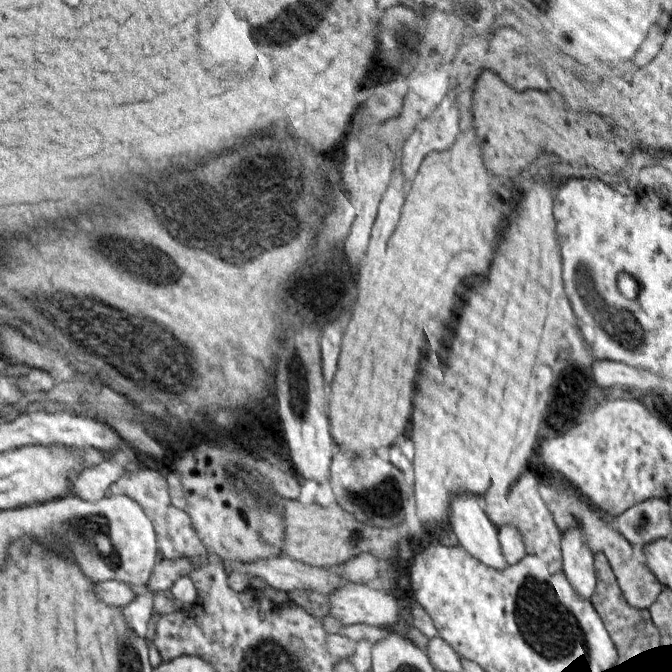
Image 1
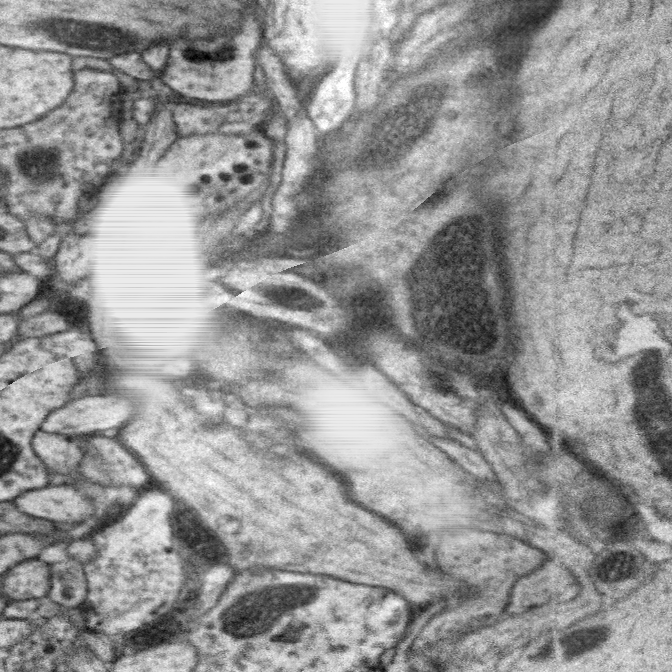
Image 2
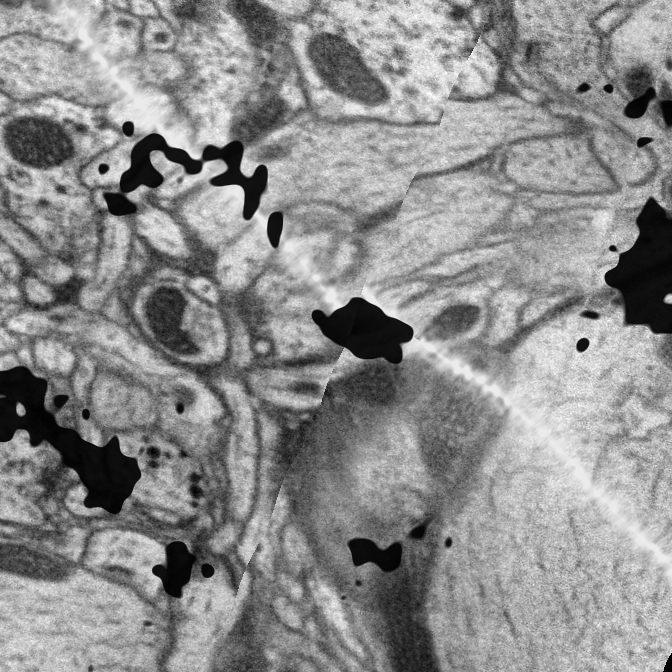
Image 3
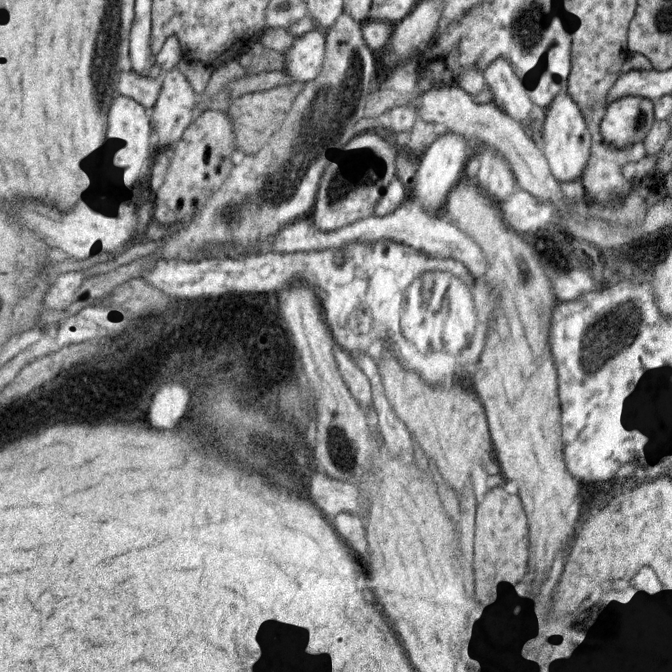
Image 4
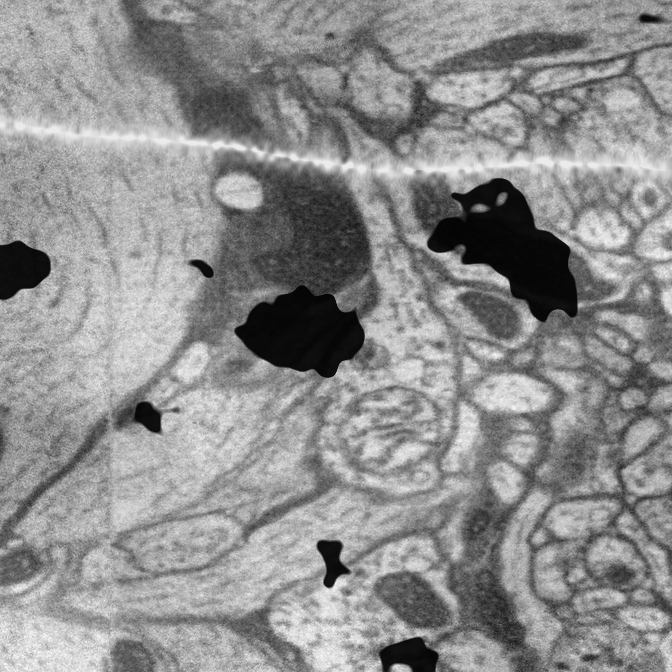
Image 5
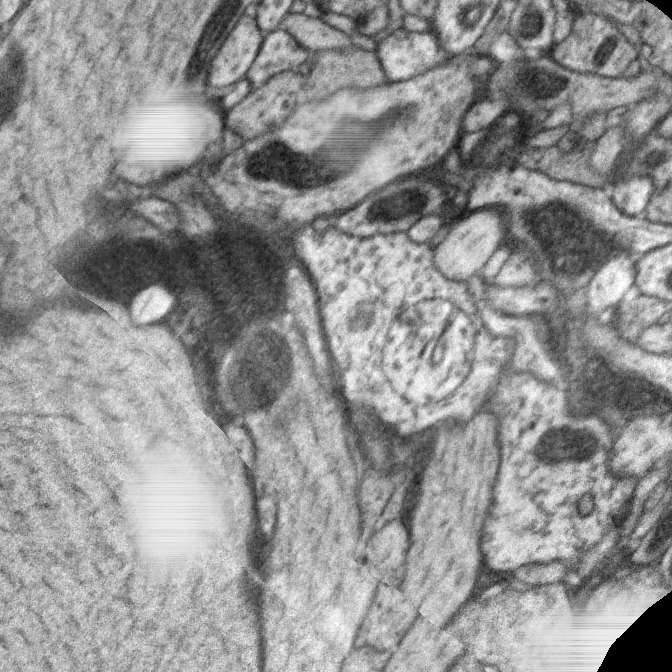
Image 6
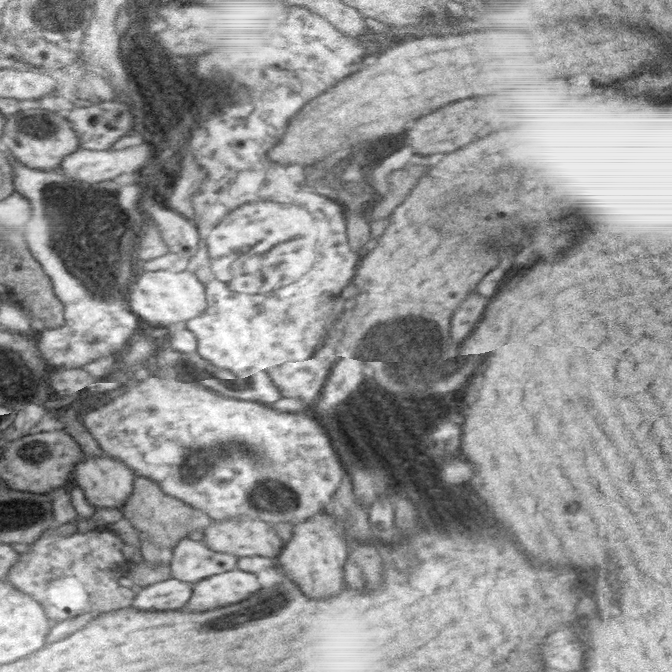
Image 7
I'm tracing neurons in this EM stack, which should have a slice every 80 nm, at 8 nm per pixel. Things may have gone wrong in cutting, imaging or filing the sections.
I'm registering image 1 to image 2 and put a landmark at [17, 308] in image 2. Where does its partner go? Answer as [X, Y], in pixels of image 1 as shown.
[410, 646]

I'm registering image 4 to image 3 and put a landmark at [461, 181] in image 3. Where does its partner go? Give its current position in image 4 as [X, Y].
[480, 452]

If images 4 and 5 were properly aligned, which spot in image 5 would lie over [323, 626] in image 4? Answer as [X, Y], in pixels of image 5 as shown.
[58, 394]

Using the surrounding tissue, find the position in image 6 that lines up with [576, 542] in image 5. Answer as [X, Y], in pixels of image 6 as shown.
[634, 287]

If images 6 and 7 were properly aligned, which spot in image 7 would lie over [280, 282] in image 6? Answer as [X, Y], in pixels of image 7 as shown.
[353, 396]

